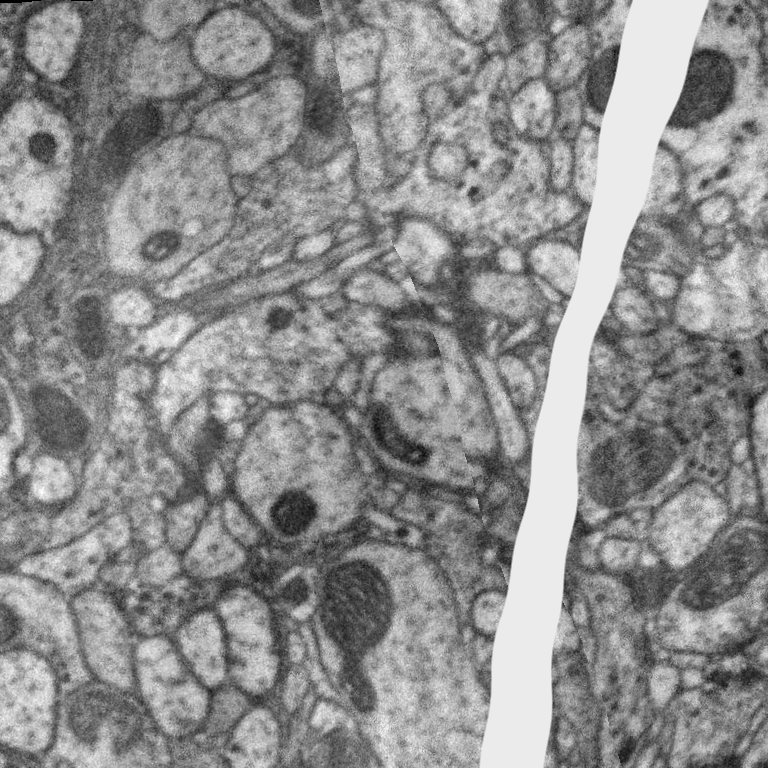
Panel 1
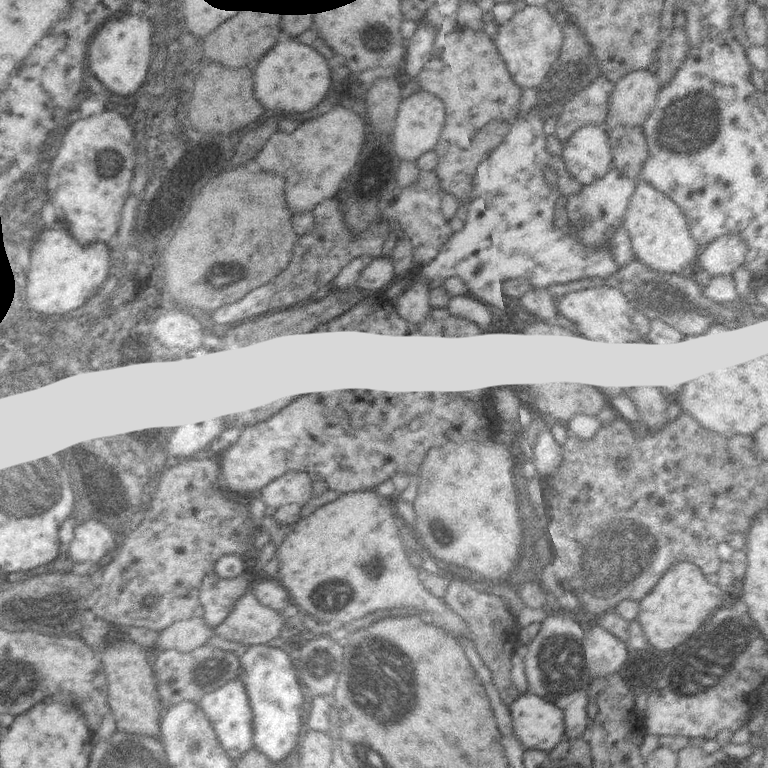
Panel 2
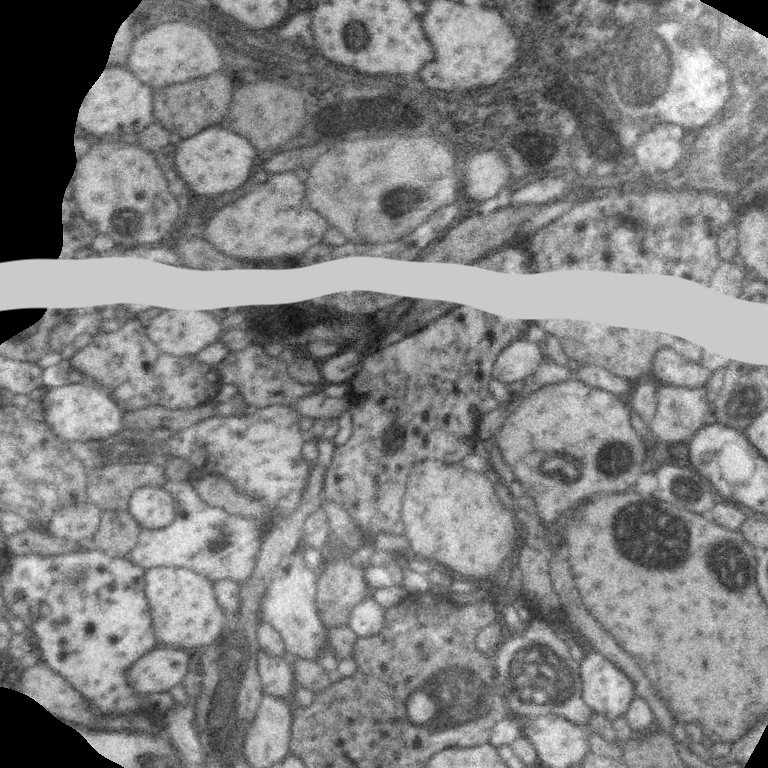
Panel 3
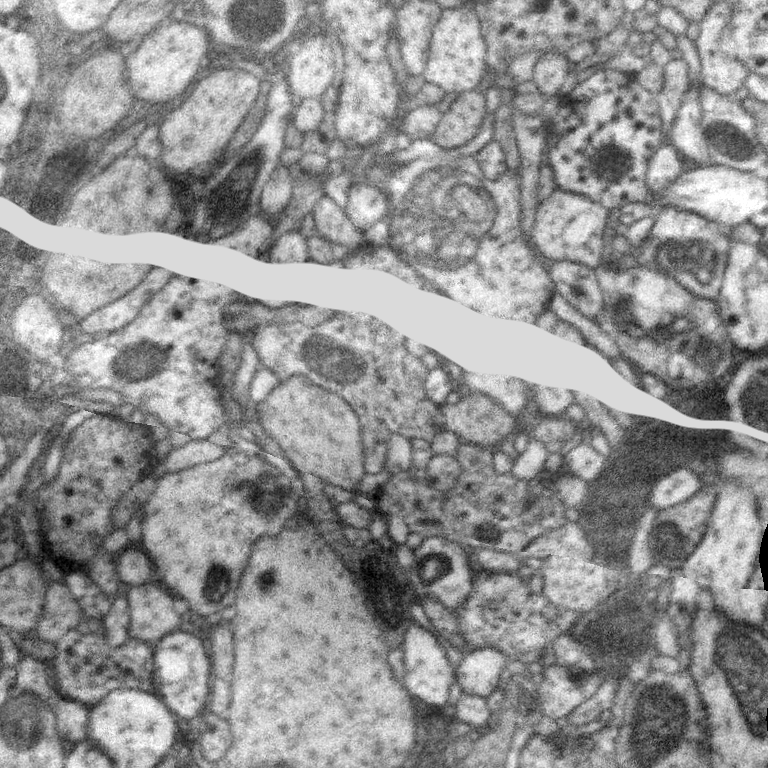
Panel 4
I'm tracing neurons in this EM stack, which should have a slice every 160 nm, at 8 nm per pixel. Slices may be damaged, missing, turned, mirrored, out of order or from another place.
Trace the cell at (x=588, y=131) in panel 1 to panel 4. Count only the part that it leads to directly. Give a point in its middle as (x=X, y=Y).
(x=569, y=226)

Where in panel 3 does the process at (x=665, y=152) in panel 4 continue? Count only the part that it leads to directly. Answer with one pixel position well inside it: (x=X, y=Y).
(x=159, y=672)

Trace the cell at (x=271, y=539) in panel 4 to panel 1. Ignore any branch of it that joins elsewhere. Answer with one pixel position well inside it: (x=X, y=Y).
(x=388, y=632)

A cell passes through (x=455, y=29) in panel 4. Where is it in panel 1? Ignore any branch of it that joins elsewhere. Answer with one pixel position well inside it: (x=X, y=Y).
(x=474, y=2)

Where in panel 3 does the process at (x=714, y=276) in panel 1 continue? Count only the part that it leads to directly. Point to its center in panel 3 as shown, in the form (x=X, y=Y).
(x=267, y=742)

